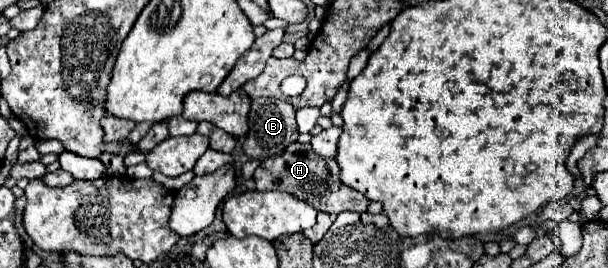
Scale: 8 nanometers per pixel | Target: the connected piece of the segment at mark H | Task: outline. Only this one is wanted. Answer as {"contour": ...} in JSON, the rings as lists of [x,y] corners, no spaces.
{"contour":[[[300,142],[290,144],[280,156],[270,156],[262,160],[262,164],[254,172],[254,184],[256,184],[256,190],[290,192],[296,198],[310,202],[316,210],[332,216],[340,212],[366,212],[370,204],[370,200],[364,194],[348,188],[340,180],[340,168],[334,158],[330,160],[322,158],[312,150],[310,144],[300,144]]]}

